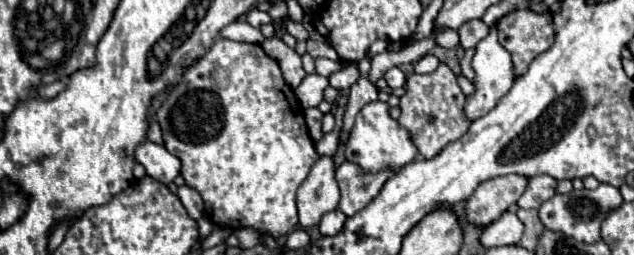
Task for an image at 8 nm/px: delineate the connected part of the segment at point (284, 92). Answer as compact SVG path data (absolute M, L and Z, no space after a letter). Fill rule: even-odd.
M219 38L171 90L157 110L165 148L175 154L183 168L185 184L197 190L205 202L205 216L225 228L255 228L273 238L289 234L299 224L295 192L305 182L319 154L309 138L303 108L291 86L283 80L277 60L259 44Z

